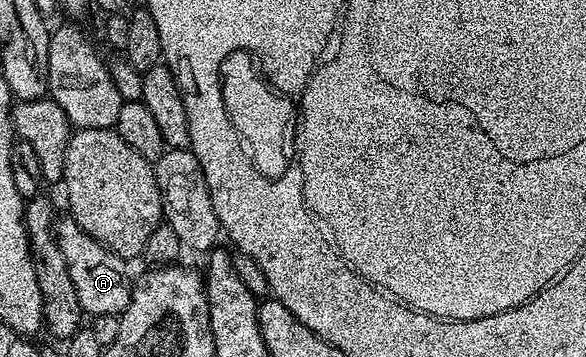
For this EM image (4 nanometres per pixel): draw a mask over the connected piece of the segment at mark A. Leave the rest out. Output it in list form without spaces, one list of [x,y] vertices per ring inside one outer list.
[[[71,219],[58,220],[55,225],[58,247],[62,249],[63,257],[72,268],[75,291],[79,303],[86,314],[93,317],[103,315],[118,315],[124,313],[127,303],[133,294],[133,285],[129,281],[129,269],[124,260],[112,253],[106,245],[101,245],[79,223]]]

